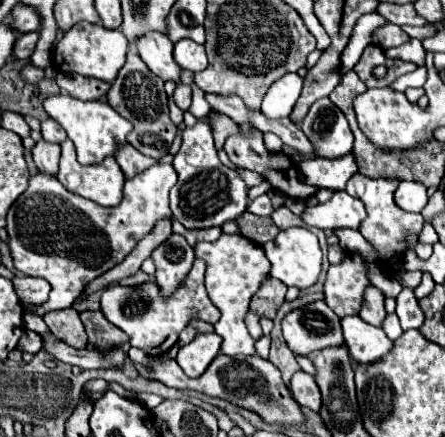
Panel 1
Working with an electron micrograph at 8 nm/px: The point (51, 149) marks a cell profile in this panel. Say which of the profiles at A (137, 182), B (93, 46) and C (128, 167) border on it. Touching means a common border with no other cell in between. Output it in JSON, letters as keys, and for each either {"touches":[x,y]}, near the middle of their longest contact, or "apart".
{"A":{"touches":[47,175]},"B":"apart","C":"apart"}

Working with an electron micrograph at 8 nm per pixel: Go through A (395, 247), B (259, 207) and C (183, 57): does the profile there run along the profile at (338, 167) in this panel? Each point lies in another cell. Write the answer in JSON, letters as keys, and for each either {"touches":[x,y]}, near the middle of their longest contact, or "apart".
{"A":{"touches":[348,180]},"B":"apart","C":"apart"}

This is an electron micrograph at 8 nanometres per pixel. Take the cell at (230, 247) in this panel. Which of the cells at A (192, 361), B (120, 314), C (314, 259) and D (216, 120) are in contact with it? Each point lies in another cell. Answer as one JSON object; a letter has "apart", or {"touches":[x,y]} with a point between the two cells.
{"A":{"touches":[221,339]},"B":{"touches":[207,292]},"C":{"touches":[267,259]},"D":"apart"}

